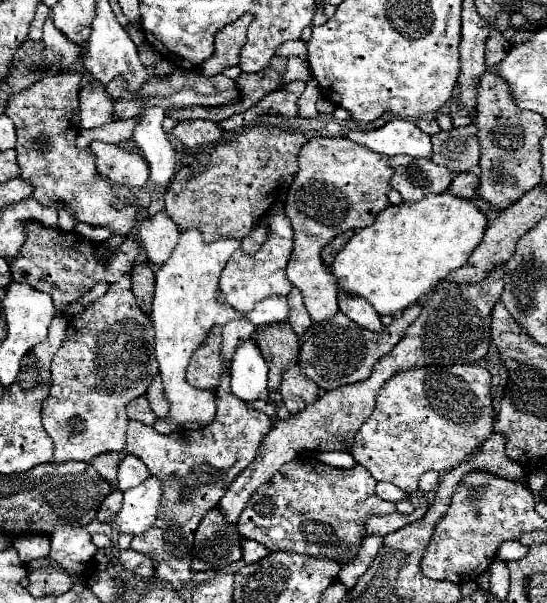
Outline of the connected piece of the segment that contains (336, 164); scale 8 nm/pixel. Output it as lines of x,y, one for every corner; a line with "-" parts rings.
312,137
302,147
300,157
298,157
299,169
294,181
287,189
284,204
284,212
294,229
294,251
292,251
286,271
288,271
290,283
300,289
300,293
304,297
304,305
306,305
312,321
316,321
316,323
324,321
328,317
334,317
334,313
338,311
338,301
336,301
338,285
336,285
336,279
332,277
332,273
322,263
320,249
330,239
334,239
336,235
340,235
348,229
362,229
362,227
372,225
374,217
390,205
386,199
386,193
390,191
390,185
388,185
390,177
394,175
396,167
408,165
408,163
410,163
408,155
396,155
396,157
380,155
362,145
354,145
350,139
344,139
344,137

